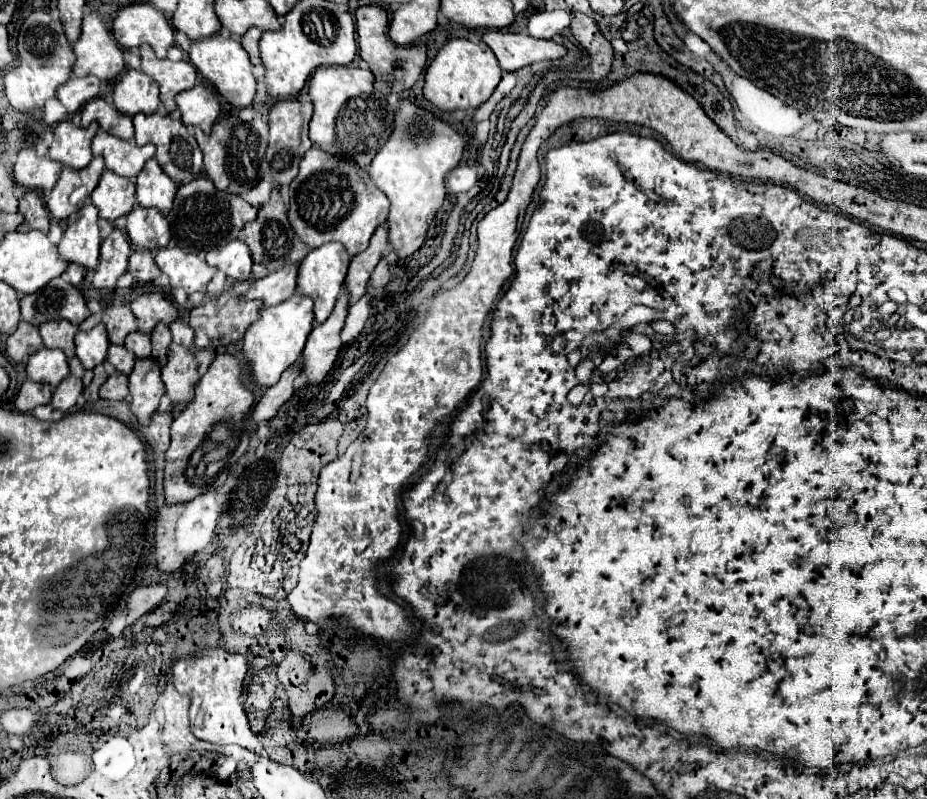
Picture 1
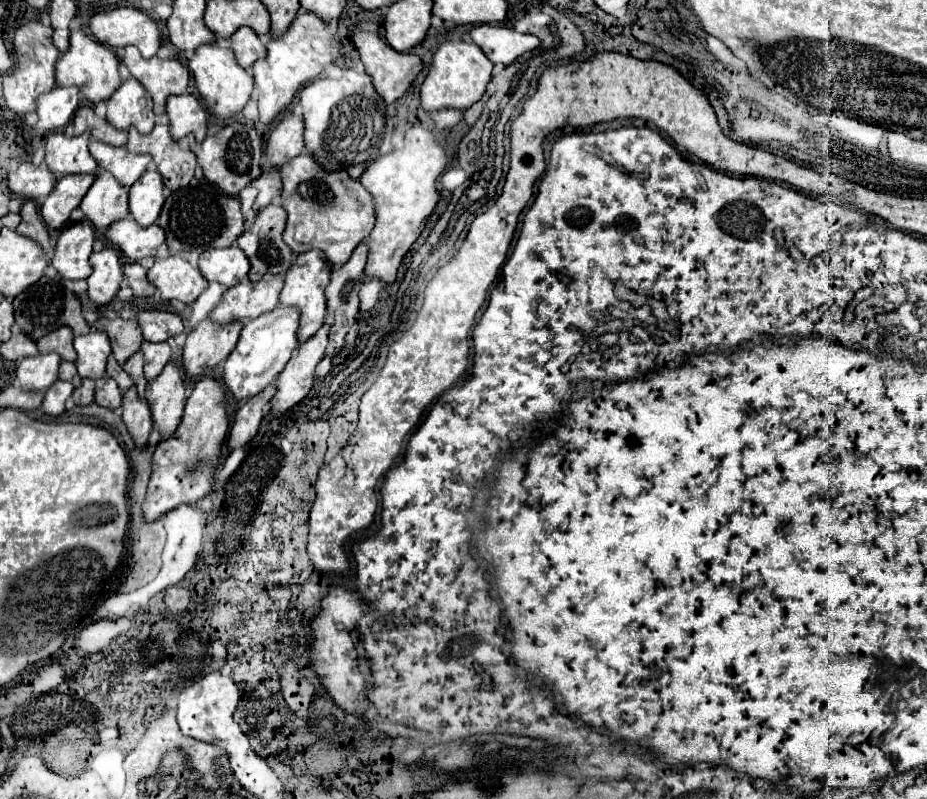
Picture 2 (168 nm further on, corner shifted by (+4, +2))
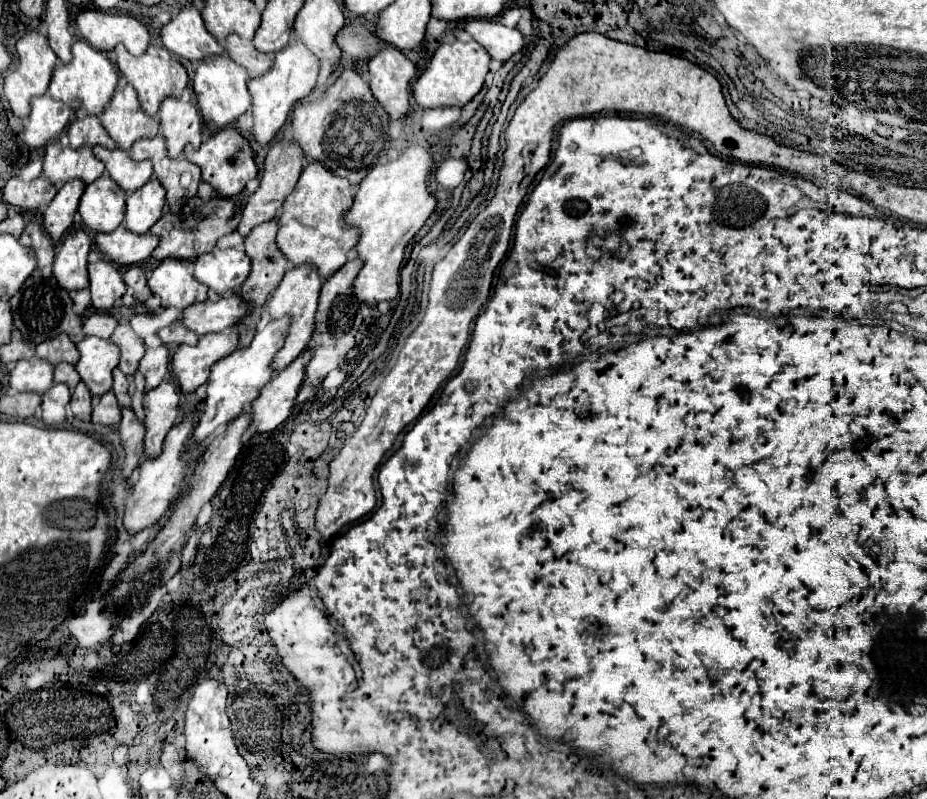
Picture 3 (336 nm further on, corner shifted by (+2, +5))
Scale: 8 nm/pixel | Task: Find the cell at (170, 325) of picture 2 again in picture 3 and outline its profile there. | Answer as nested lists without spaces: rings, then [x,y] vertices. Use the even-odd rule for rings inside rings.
[[[177,322],[159,330],[159,338],[163,340],[163,344],[197,344],[199,342],[199,336],[195,336],[193,332],[189,332],[185,326]]]

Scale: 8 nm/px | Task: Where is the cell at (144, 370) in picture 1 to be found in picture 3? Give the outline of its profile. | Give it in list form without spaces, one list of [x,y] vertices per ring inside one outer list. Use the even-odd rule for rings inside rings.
[[[123,410],[123,418],[119,424],[119,438],[125,450],[125,460],[121,470],[123,478],[129,478],[133,470],[139,466],[139,458],[143,454],[143,436],[145,436],[145,426],[137,420],[133,410]]]

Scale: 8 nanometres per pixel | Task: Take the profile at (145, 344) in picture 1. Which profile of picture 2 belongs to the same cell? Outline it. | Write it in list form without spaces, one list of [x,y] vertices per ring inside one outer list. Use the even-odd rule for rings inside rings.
[[[137,351],[133,357],[129,357],[127,363],[123,363],[123,367],[125,367],[125,371],[131,375],[131,379],[135,381],[135,385],[137,385],[137,389],[139,389],[139,397],[143,397],[147,381],[145,381],[145,377],[143,377],[143,355],[141,355],[141,351]]]

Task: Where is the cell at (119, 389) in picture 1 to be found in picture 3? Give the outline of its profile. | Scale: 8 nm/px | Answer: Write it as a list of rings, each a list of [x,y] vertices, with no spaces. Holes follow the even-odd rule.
[[[109,390],[107,394],[103,394],[101,398],[95,400],[93,406],[93,424],[103,424],[103,426],[117,426],[121,420],[121,408],[117,406],[117,398],[113,394],[113,390]]]

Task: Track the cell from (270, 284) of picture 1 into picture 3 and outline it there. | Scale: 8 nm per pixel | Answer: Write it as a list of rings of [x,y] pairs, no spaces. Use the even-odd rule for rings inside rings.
[[[239,294],[223,296],[219,302],[203,302],[203,304],[193,304],[183,310],[183,316],[179,322],[185,328],[191,328],[197,336],[211,334],[211,332],[225,332],[231,328],[239,318],[243,318],[247,306],[239,298]]]

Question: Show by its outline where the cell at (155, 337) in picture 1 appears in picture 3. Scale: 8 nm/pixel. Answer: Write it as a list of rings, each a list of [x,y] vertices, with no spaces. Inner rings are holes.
[[[167,346],[149,348],[141,360],[139,372],[145,376],[145,392],[157,388],[163,380],[167,380],[169,374],[169,350]]]

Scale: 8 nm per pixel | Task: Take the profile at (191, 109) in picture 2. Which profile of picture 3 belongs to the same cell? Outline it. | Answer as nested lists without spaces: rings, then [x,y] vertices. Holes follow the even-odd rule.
[[[177,98],[163,100],[159,112],[161,134],[167,142],[169,158],[177,158],[185,144],[199,148],[201,144],[201,116],[199,110],[191,102],[183,102]]]

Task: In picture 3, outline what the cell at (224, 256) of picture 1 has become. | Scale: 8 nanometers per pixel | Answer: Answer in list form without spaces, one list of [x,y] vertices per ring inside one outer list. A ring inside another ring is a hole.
[[[215,248],[213,252],[203,254],[195,260],[193,276],[221,296],[225,292],[239,290],[249,276],[249,270],[251,260],[243,252],[243,248]]]

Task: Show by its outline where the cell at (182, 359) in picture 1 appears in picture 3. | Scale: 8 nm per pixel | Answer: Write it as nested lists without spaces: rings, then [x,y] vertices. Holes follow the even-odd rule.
[[[163,382],[161,386],[145,394],[143,398],[145,440],[143,442],[145,442],[147,458],[159,456],[163,440],[177,420],[177,404],[179,404],[179,394],[175,384],[171,382]]]

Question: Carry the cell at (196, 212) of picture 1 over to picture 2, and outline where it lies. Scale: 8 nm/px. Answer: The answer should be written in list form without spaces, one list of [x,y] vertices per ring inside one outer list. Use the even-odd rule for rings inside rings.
[[[201,183],[197,187],[183,187],[173,191],[161,209],[157,225],[165,231],[167,245],[173,253],[203,253],[213,247],[231,247],[233,241],[243,233],[245,217],[241,213],[239,199],[225,195],[219,187],[213,187],[211,183]]]

